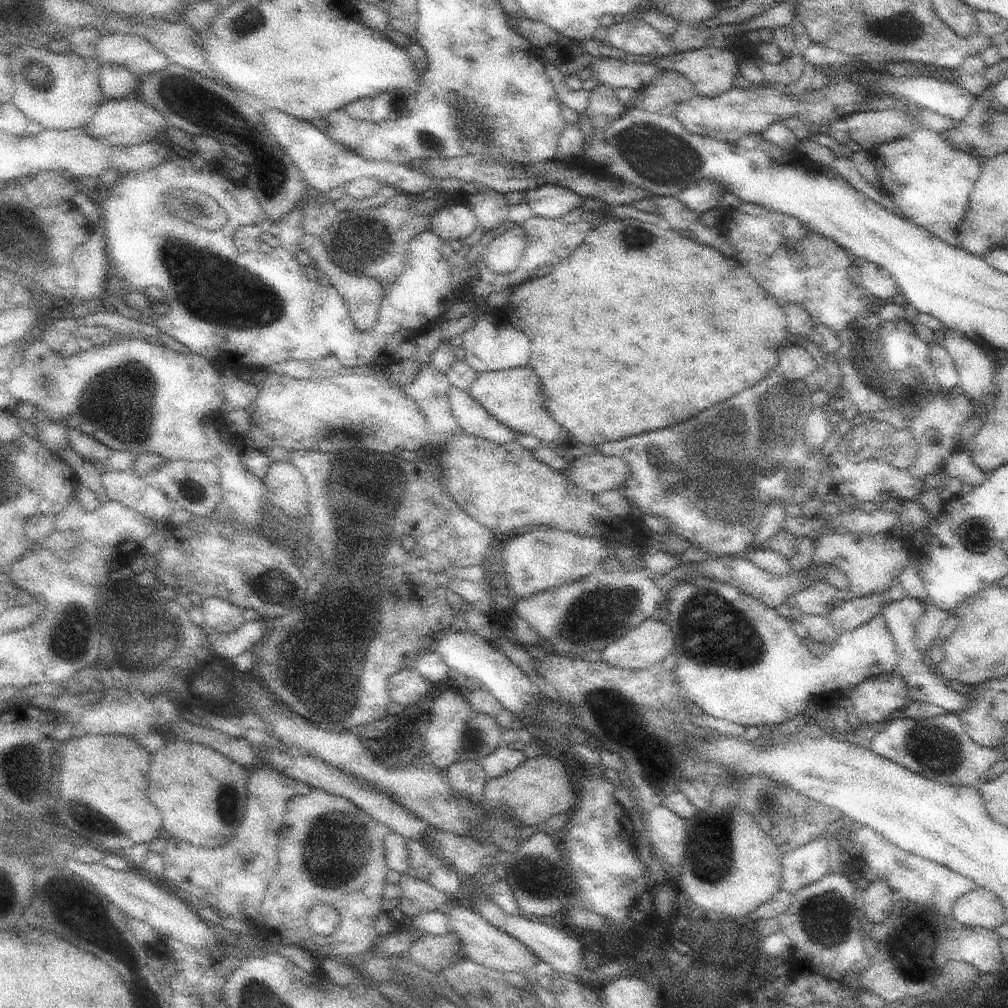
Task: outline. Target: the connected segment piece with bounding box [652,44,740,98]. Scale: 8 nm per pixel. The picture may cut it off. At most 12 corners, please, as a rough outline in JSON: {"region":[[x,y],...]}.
{"region":[[714,44],[652,63],[683,74],[698,95],[730,90],[735,54]]}

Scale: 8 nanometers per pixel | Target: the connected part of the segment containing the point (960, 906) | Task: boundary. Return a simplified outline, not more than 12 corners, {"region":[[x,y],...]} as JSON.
{"region":[[976,887],[958,898],[961,926],[998,928],[1007,914],[994,892]]}

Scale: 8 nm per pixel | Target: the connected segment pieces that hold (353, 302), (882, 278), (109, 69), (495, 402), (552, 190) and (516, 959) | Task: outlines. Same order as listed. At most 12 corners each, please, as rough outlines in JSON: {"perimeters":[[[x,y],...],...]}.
{"perimeters":[[[305,232],[302,250],[348,302],[356,328],[379,320],[384,285],[344,270],[321,238]],[[875,262],[860,266],[862,288],[880,300],[901,296],[897,280]],[[99,66],[105,100],[136,96],[141,83],[125,66]],[[530,366],[484,372],[467,391],[494,418],[571,442]],[[558,185],[527,190],[534,215],[561,219],[583,200]],[[454,906],[465,958],[535,976],[541,958],[475,908]]]}

